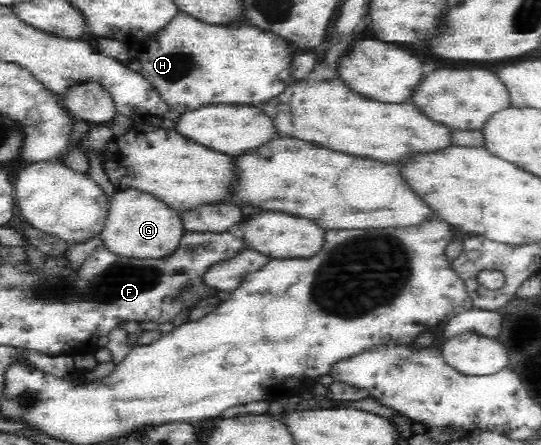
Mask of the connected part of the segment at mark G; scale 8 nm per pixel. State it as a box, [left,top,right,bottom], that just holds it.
[100,190,182,259]

